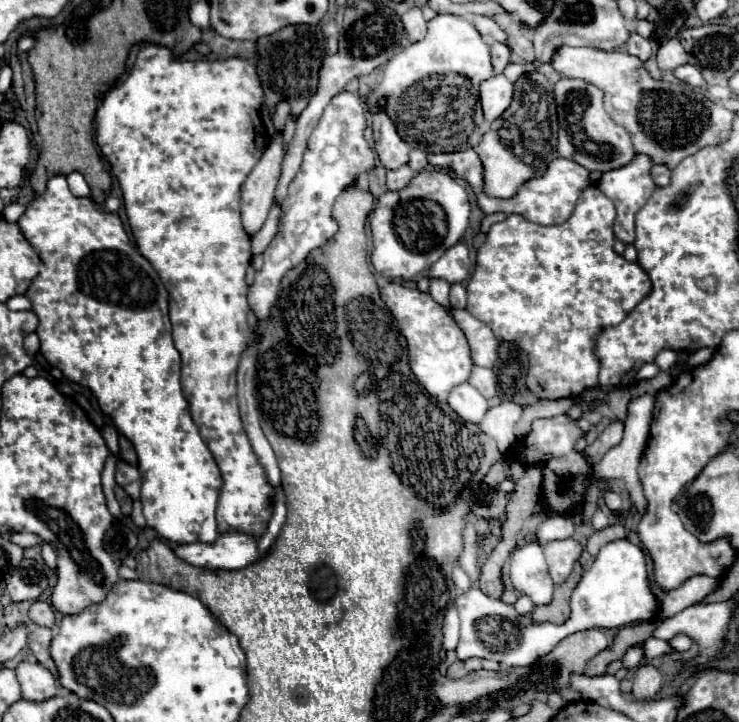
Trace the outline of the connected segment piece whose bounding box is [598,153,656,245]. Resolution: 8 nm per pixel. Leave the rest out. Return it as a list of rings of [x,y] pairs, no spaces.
[[[636,153],[632,157],[632,161],[620,169],[612,169],[608,173],[602,175],[598,187],[600,191],[612,199],[612,203],[616,205],[616,221],[614,221],[614,235],[624,243],[624,245],[630,245],[634,243],[634,217],[638,213],[638,209],[648,201],[648,197],[654,193],[656,185],[650,177],[650,169],[652,169],[652,159],[644,153]]]

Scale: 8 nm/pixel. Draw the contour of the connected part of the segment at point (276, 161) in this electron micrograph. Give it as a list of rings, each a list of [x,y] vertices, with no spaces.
[[[278,131],[274,133],[268,149],[242,185],[242,225],[250,237],[260,231],[274,203],[274,189],[280,177],[282,155],[284,137]]]

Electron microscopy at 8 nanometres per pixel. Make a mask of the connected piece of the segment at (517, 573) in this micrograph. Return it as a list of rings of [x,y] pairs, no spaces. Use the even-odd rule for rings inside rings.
[[[528,543],[522,547],[516,547],[510,555],[508,573],[512,579],[512,585],[528,595],[534,605],[546,605],[552,599],[554,583],[550,579],[542,547],[538,543]]]

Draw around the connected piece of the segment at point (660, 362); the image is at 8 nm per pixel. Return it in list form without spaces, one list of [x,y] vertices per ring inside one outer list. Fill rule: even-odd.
[[[664,349],[664,351],[658,353],[658,357],[656,357],[654,363],[656,363],[662,371],[670,371],[670,367],[674,365],[674,361],[676,361],[676,351],[672,351],[672,349]]]

